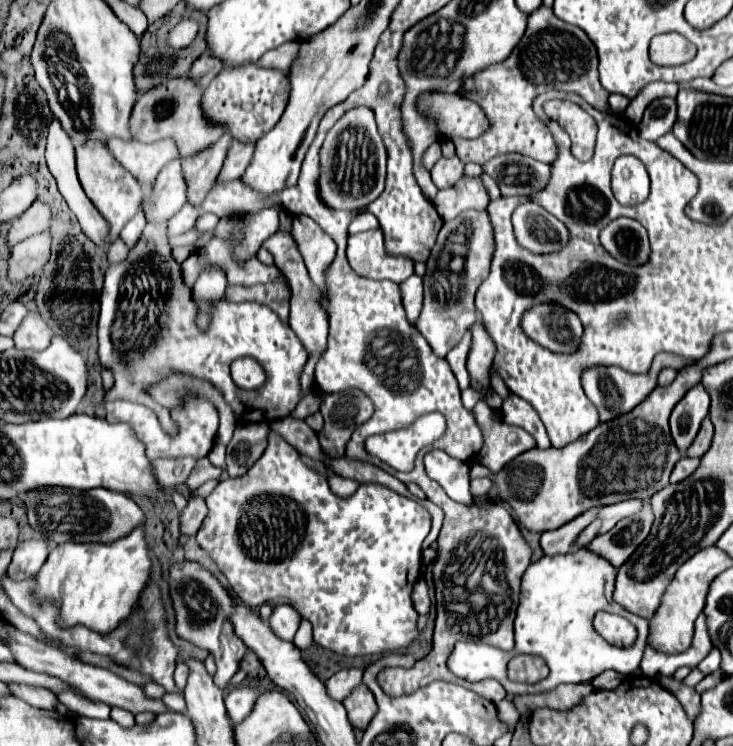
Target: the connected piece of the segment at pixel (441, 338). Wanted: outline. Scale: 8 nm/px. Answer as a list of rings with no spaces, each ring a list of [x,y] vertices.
[[[463,211],[455,219],[445,221],[443,229],[439,231],[423,275],[423,311],[413,323],[413,327],[427,339],[439,357],[445,357],[461,341],[463,333],[477,321],[473,299],[477,287],[489,275],[493,251],[493,225],[487,211]]]

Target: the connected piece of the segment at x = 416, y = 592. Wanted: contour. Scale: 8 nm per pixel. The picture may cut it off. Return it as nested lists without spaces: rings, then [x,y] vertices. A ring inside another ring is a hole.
[[[419,579],[413,587],[413,593],[411,593],[411,601],[413,601],[413,607],[419,615],[427,615],[429,613],[429,597],[427,597],[427,585],[423,579]]]

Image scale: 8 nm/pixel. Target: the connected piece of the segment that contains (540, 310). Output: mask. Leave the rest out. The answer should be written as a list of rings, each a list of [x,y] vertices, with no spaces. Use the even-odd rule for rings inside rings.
[[[543,303],[525,311],[521,329],[529,339],[555,353],[577,351],[583,335],[579,317],[559,303]]]

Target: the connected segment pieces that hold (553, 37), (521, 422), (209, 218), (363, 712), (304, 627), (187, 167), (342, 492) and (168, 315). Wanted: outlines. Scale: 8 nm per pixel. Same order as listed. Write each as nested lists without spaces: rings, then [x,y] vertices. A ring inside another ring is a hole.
[[[539,7],[529,15],[527,31],[509,59],[487,67],[463,83],[461,95],[479,103],[489,119],[489,129],[477,139],[453,139],[459,159],[463,163],[485,163],[501,153],[521,153],[543,163],[553,163],[557,157],[557,147],[549,135],[549,129],[535,117],[531,107],[539,93],[553,89],[577,93],[595,109],[611,113],[607,103],[609,91],[605,91],[599,83],[597,49],[591,39],[579,27],[557,19],[553,9]]]
[[[511,395],[503,407],[501,407],[501,419],[509,425],[517,425],[517,427],[523,427],[527,433],[531,433],[537,441],[537,447],[551,447],[551,441],[547,437],[547,431],[537,415],[537,411],[527,403],[523,401],[521,397],[517,395]]]
[[[201,213],[199,219],[197,219],[197,223],[195,223],[195,229],[197,229],[199,233],[213,231],[215,225],[217,225],[217,221],[219,221],[217,215],[213,215],[213,213]]]
[[[361,683],[359,687],[355,687],[353,693],[343,701],[343,705],[347,709],[349,723],[355,729],[367,729],[367,725],[371,723],[371,719],[377,713],[375,697],[369,691],[369,687],[365,687],[365,683]]]
[[[307,619],[301,621],[299,631],[293,637],[293,645],[297,645],[299,649],[307,649],[313,643],[313,635],[311,635],[311,623]]]
[[[223,133],[223,137],[213,147],[209,147],[209,151],[203,151],[193,159],[181,159],[187,183],[187,203],[191,203],[193,207],[201,207],[209,189],[215,185],[229,143],[229,135]]]
[[[329,473],[329,487],[331,487],[331,491],[333,491],[335,495],[339,495],[339,497],[349,497],[349,495],[353,495],[353,493],[357,491],[359,483],[353,481],[353,479],[343,479],[343,477],[335,475],[335,473]]]
[[[147,225],[143,231],[143,237],[129,251],[127,259],[121,263],[111,263],[105,275],[105,285],[101,293],[101,315],[99,315],[99,361],[101,365],[113,371],[115,385],[105,393],[103,401],[109,403],[109,401],[123,399],[123,401],[147,405],[149,409],[157,413],[161,427],[167,427],[169,413],[157,403],[153,403],[153,399],[145,393],[145,389],[151,383],[161,381],[171,371],[183,371],[183,373],[191,373],[195,377],[207,379],[213,385],[217,385],[241,423],[249,423],[249,421],[271,423],[271,421],[287,417],[301,401],[299,377],[307,363],[307,351],[297,339],[297,335],[293,335],[293,329],[287,323],[283,323],[277,317],[277,313],[273,313],[269,307],[259,305],[259,303],[249,303],[249,301],[229,303],[227,299],[221,299],[219,305],[213,309],[213,319],[207,331],[197,329],[195,315],[197,315],[197,305],[193,301],[191,289],[181,283],[181,265],[175,263],[171,257],[171,247],[167,243],[165,227]],[[245,355],[253,357],[265,371],[267,379],[259,389],[245,391],[237,387],[231,379],[231,373],[229,373],[231,361]]]

